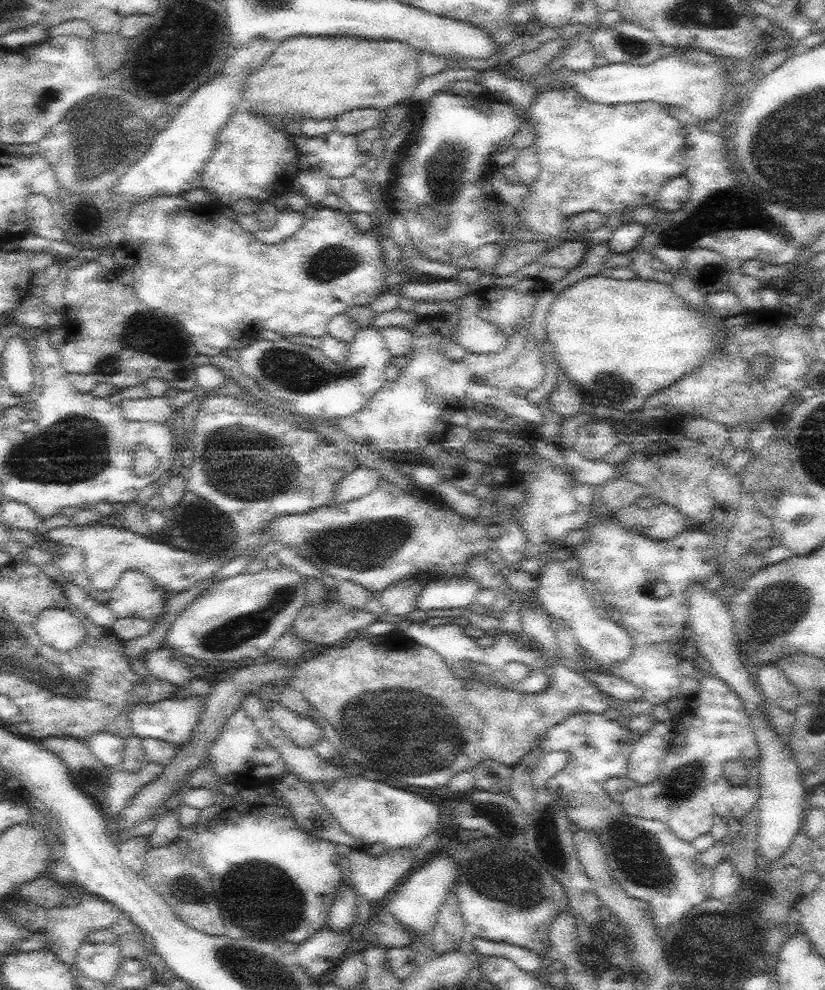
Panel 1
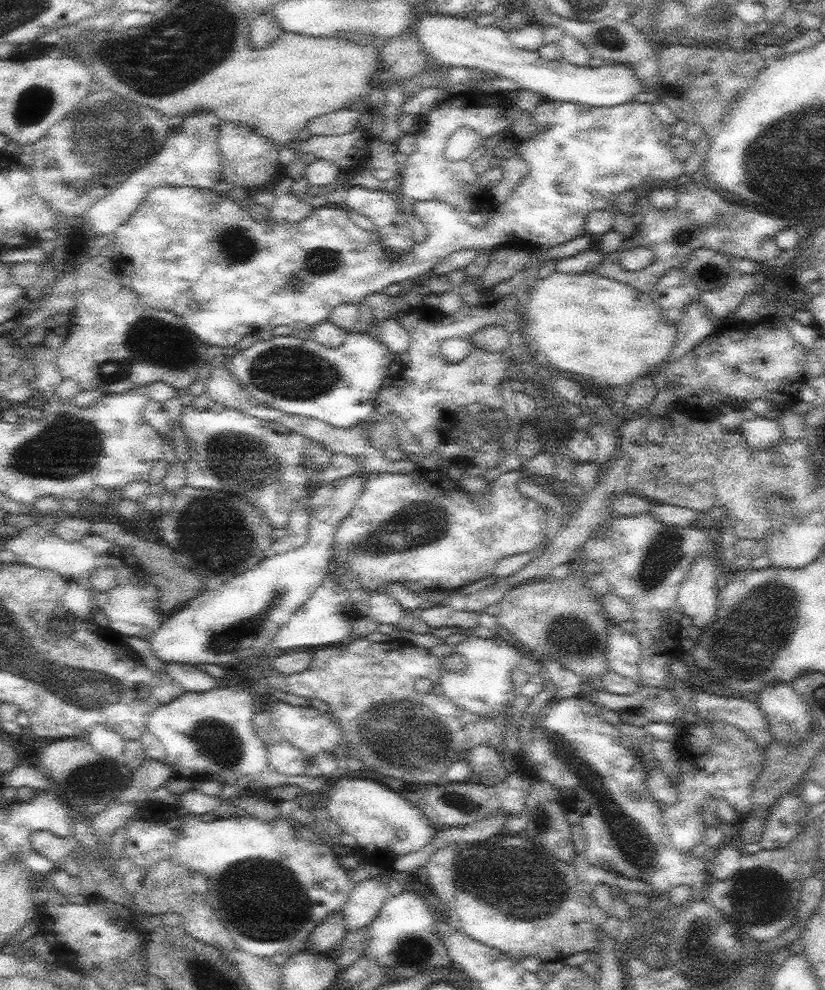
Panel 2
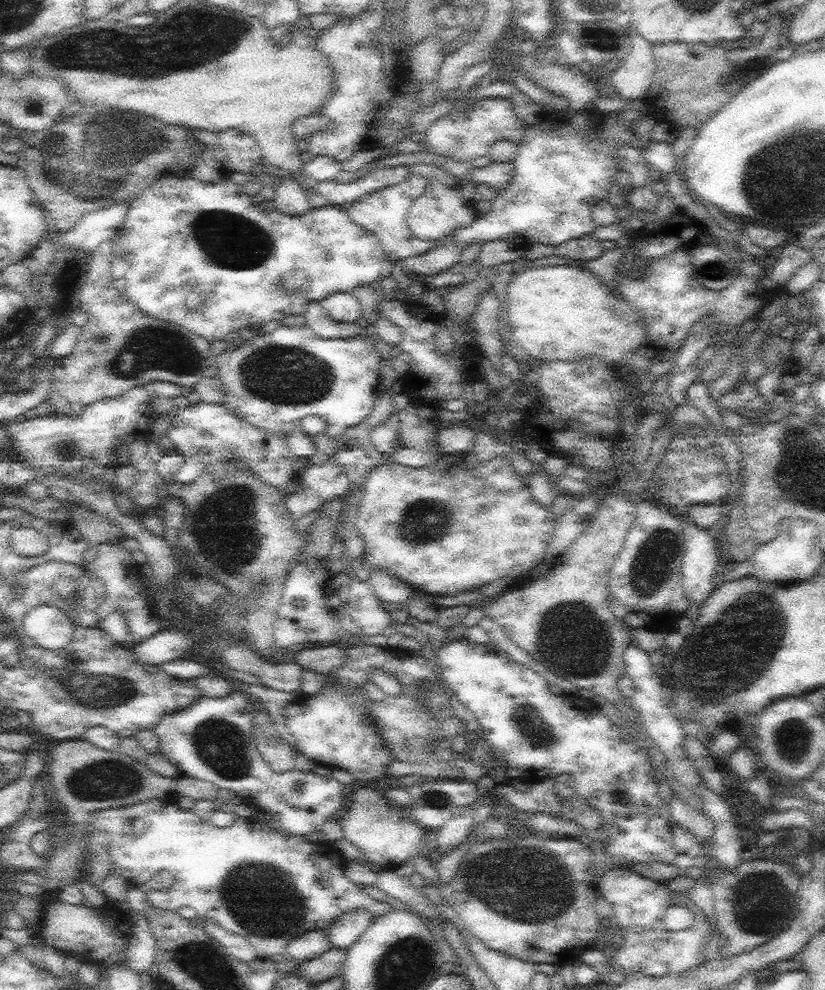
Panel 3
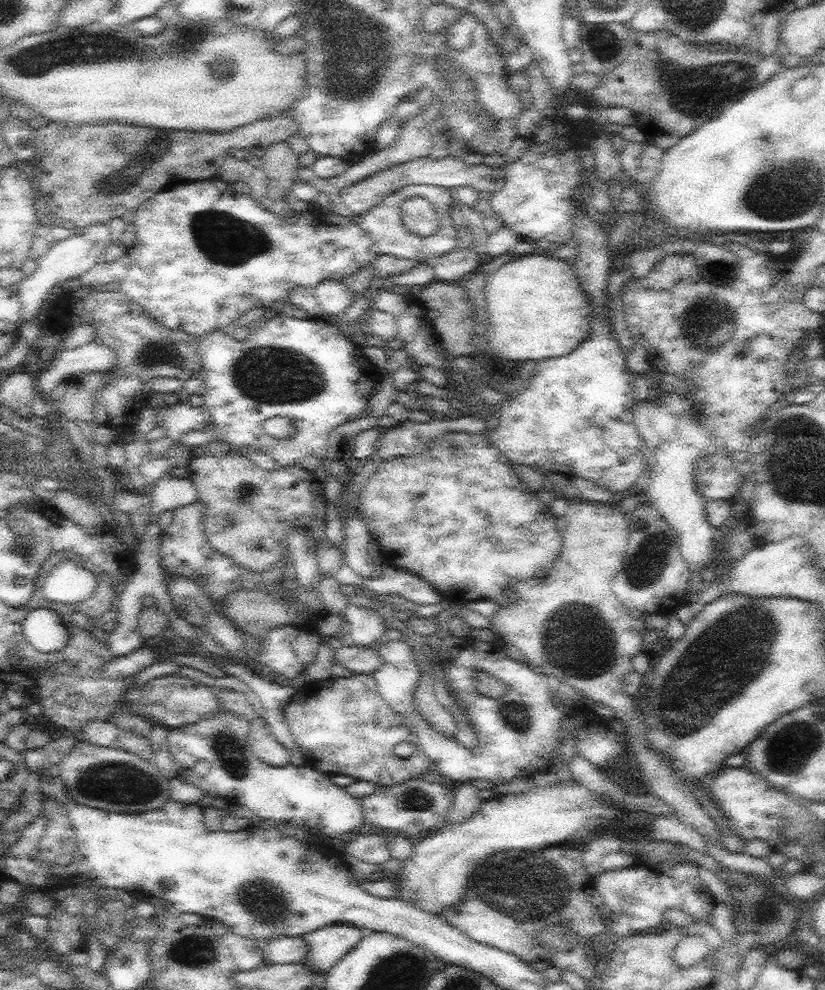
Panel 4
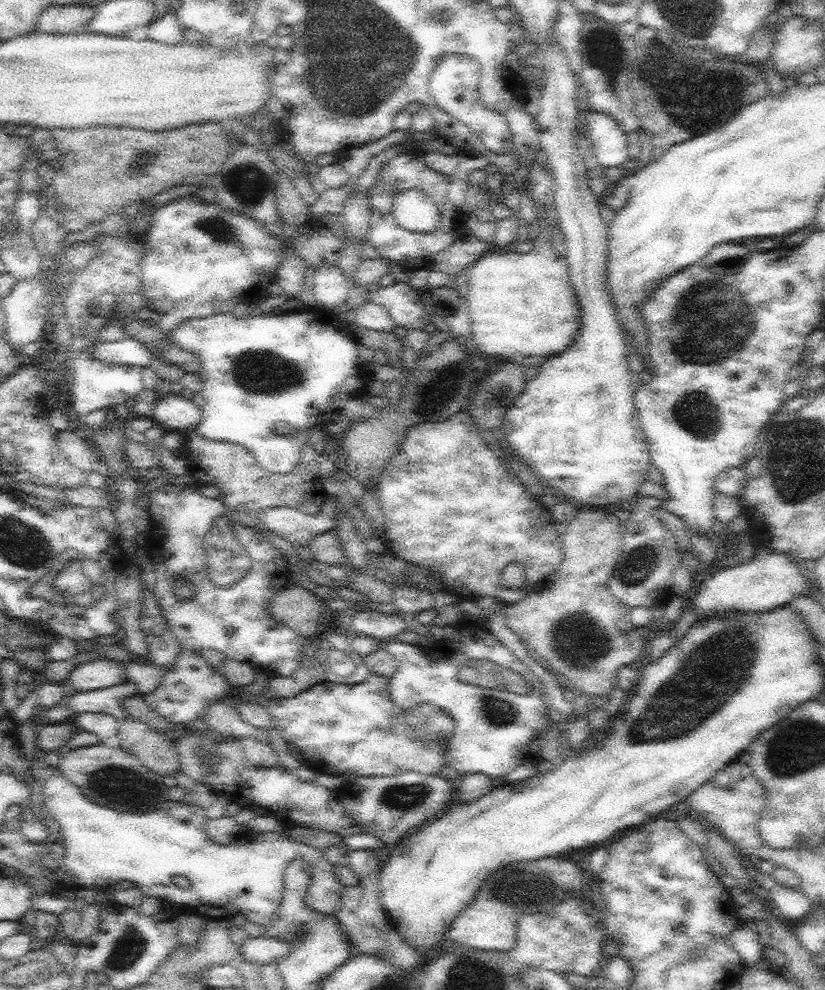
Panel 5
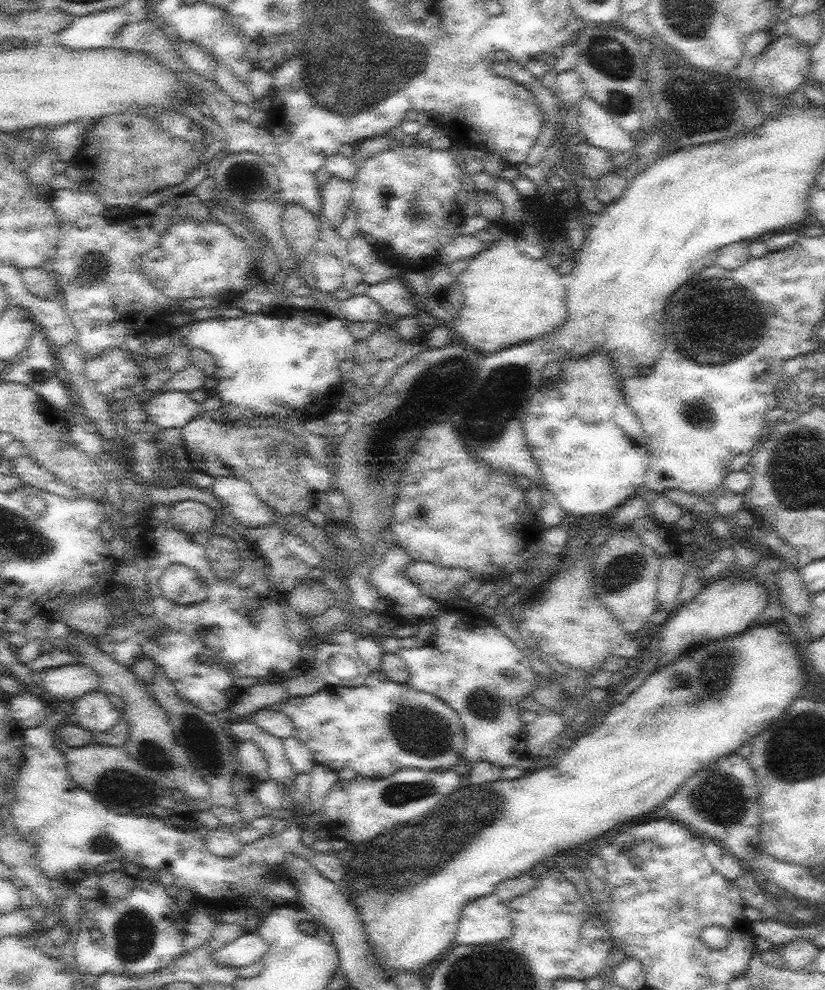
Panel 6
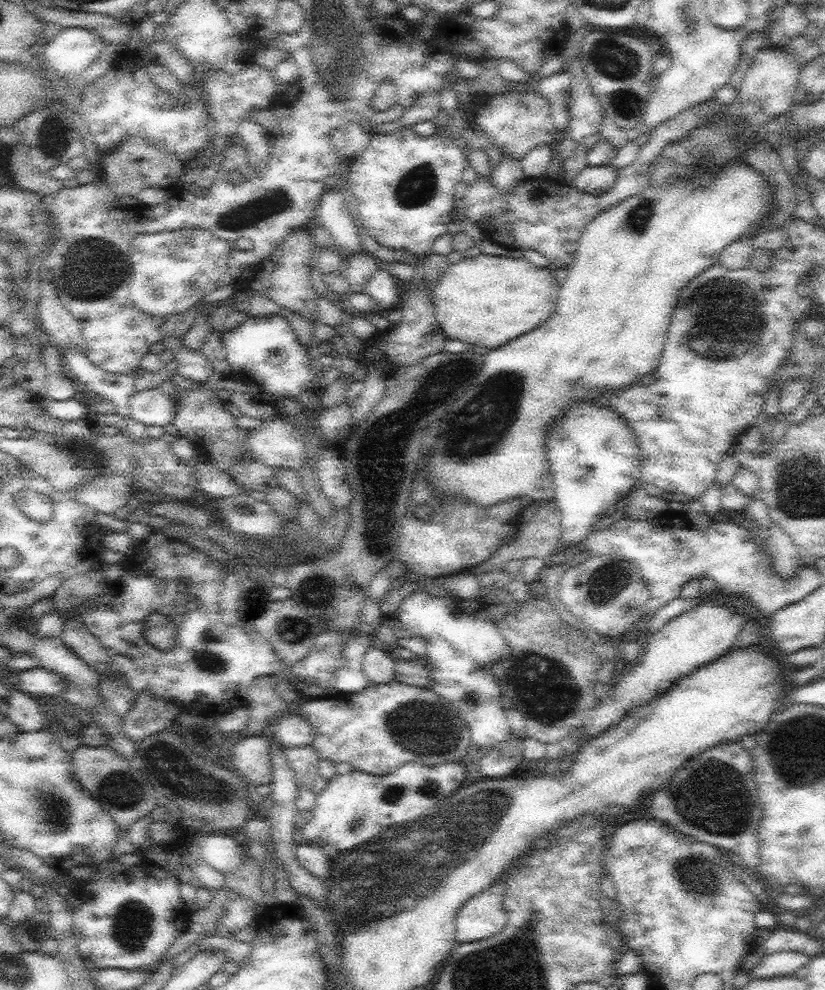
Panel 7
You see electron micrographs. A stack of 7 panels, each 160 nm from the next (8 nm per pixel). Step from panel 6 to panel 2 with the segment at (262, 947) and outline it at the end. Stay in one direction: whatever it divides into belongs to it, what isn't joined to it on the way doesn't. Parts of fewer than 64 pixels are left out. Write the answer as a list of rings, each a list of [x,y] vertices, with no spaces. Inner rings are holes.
[[[344,911],[333,912],[324,919],[309,936],[307,947],[317,951],[336,953],[346,938],[348,927],[345,925]]]

